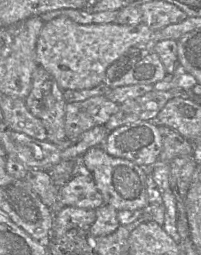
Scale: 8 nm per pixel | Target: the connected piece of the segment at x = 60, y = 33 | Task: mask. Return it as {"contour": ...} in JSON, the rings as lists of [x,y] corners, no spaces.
{"contour":[[[66,16],[44,23],[36,44],[36,58],[64,91],[91,89],[105,81],[108,67],[133,48],[153,45],[153,30],[143,22],[138,25],[118,23],[82,25]]]}

